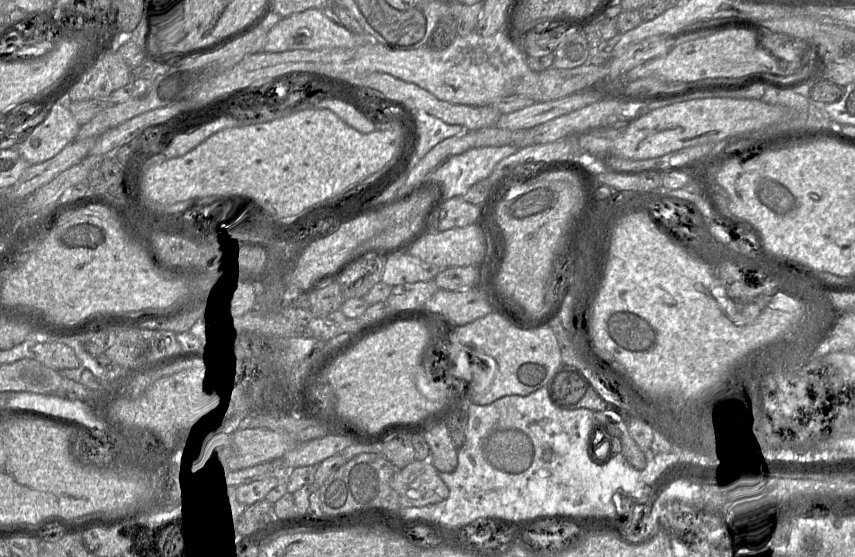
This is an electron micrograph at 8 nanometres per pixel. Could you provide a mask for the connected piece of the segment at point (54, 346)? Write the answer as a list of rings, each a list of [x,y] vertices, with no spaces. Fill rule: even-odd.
[[[40,342],[33,347],[34,359],[55,370],[75,369],[80,365],[73,348],[62,342]]]

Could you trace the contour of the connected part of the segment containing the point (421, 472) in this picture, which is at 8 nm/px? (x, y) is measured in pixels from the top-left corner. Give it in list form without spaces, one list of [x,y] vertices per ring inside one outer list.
[[[415,460],[397,469],[391,487],[399,496],[402,508],[436,504],[449,496],[448,487],[429,460]]]

